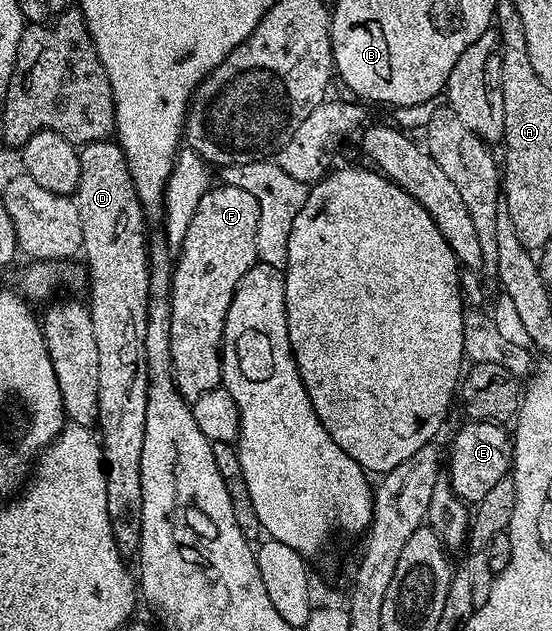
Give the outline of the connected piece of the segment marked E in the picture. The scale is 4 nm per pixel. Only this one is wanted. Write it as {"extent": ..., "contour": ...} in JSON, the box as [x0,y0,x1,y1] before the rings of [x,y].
{"extent":[446,420,513,506],"contour":[[[477,420],[468,425],[452,440],[452,457],[446,460],[446,476],[450,486],[461,500],[475,506],[497,482],[509,475],[512,467],[513,441],[503,432],[499,423]]]}

